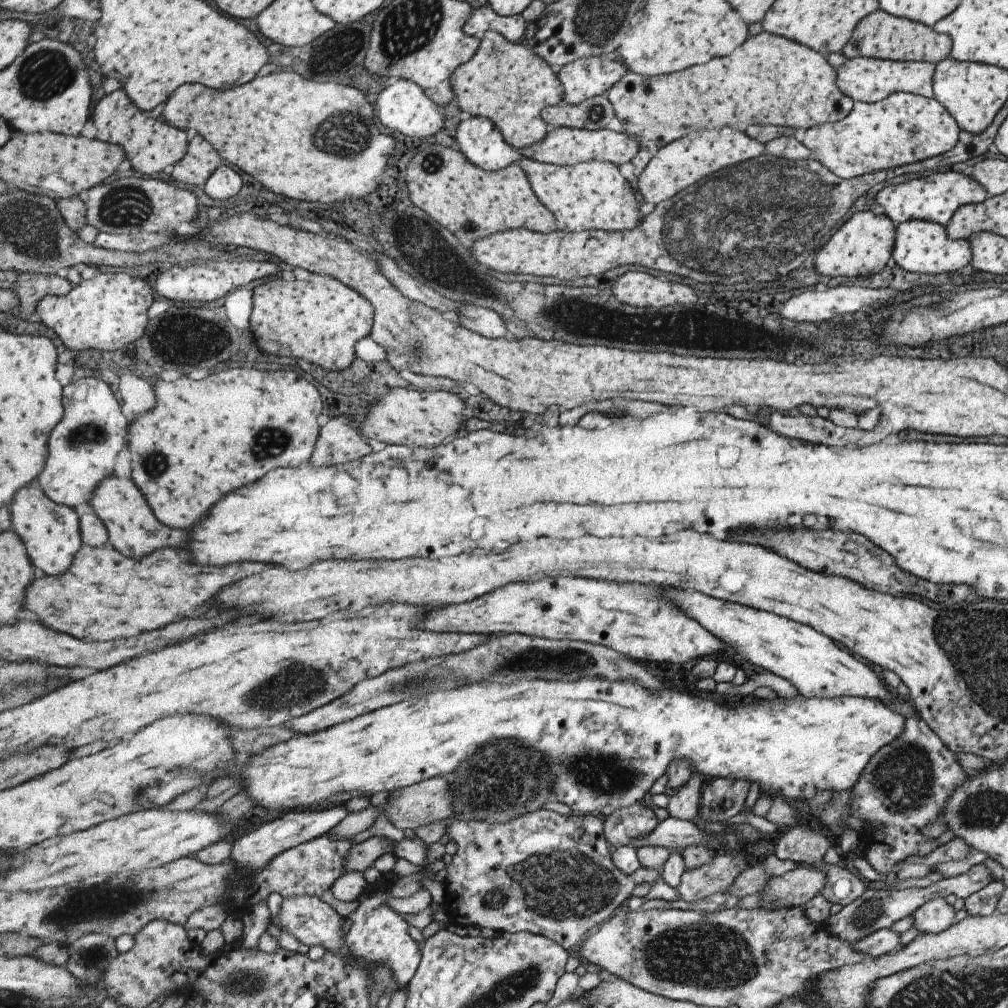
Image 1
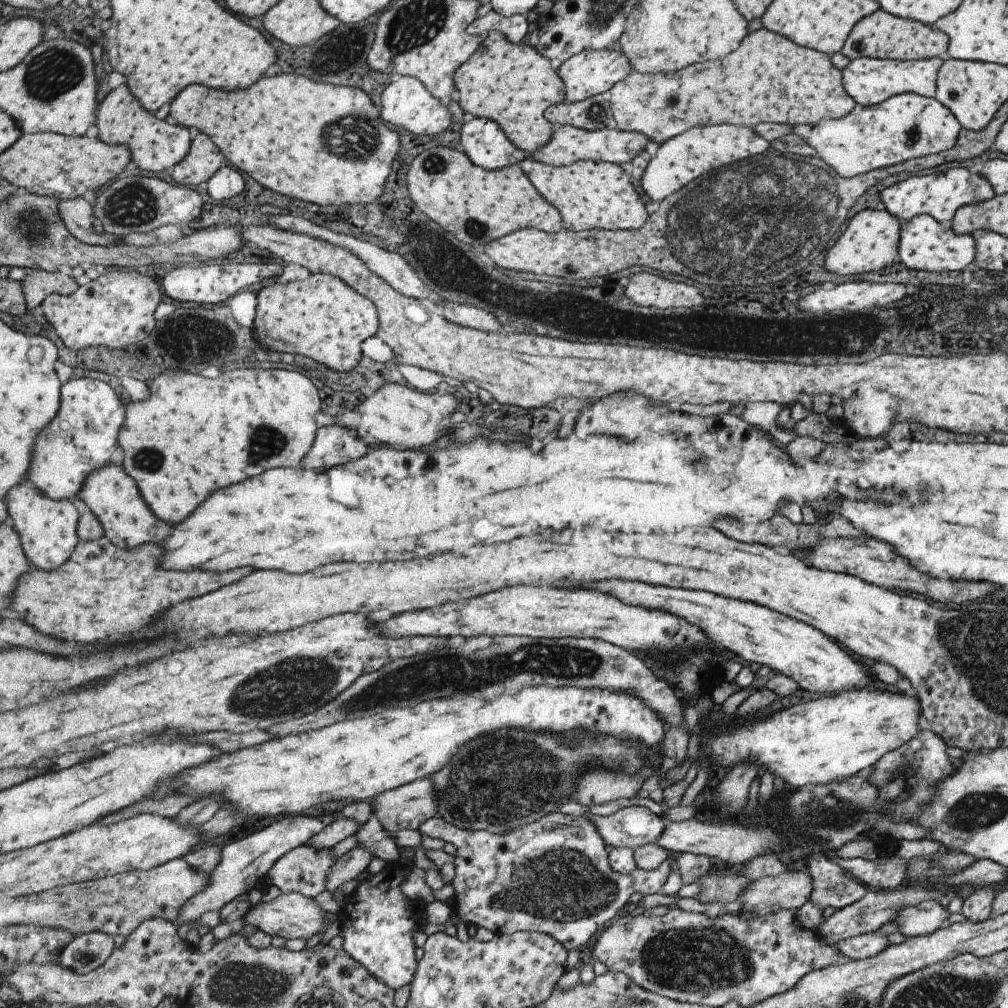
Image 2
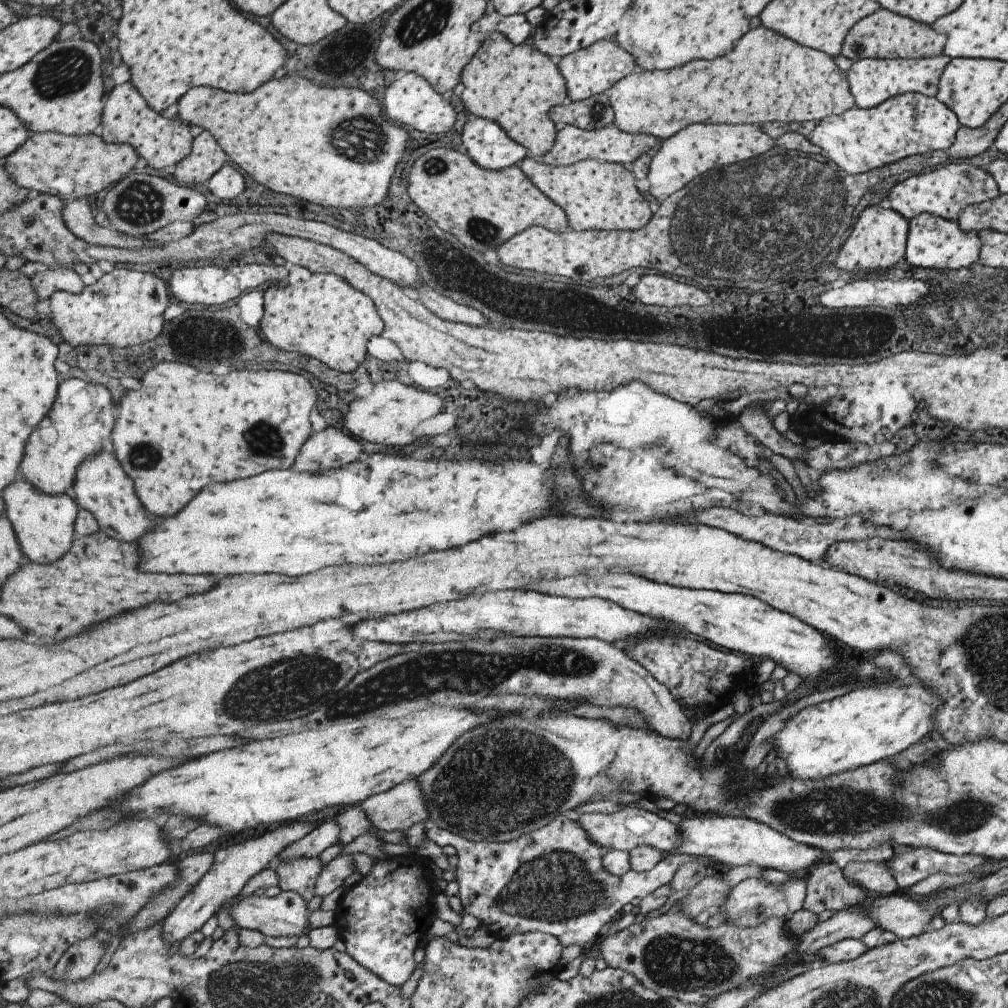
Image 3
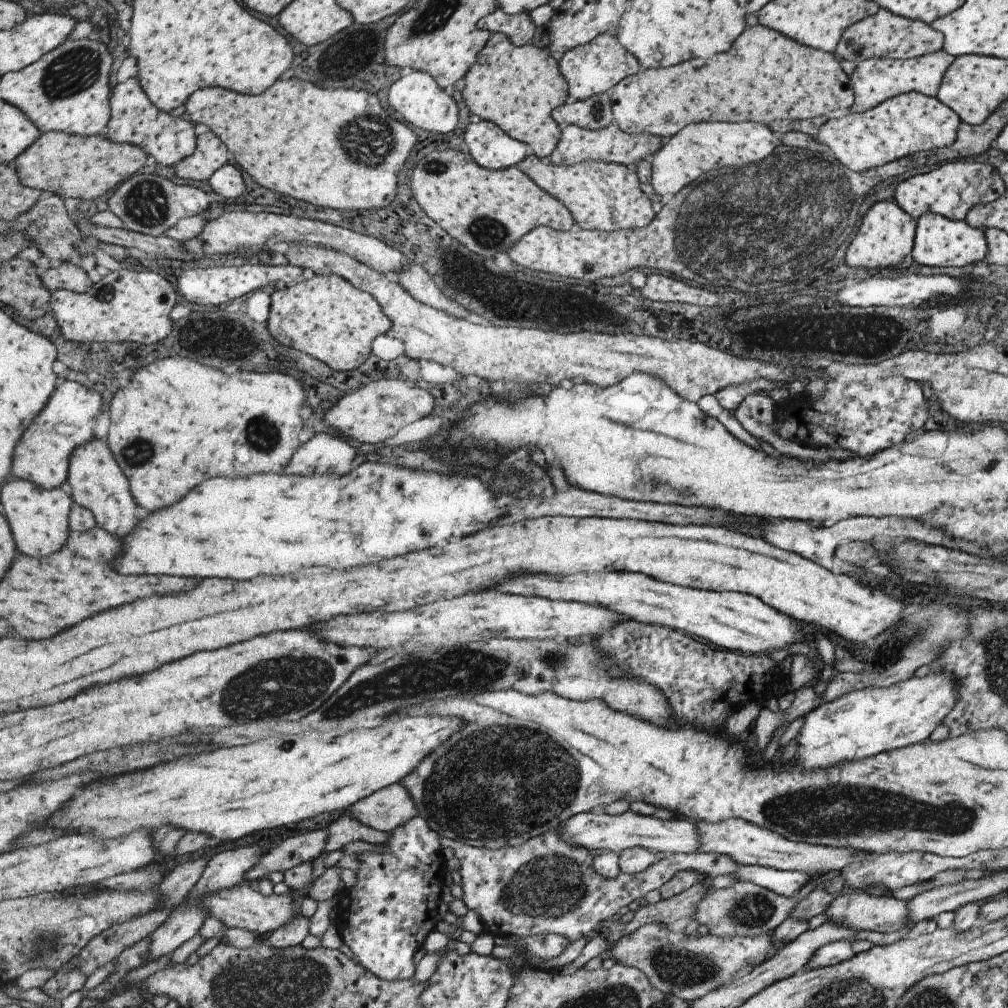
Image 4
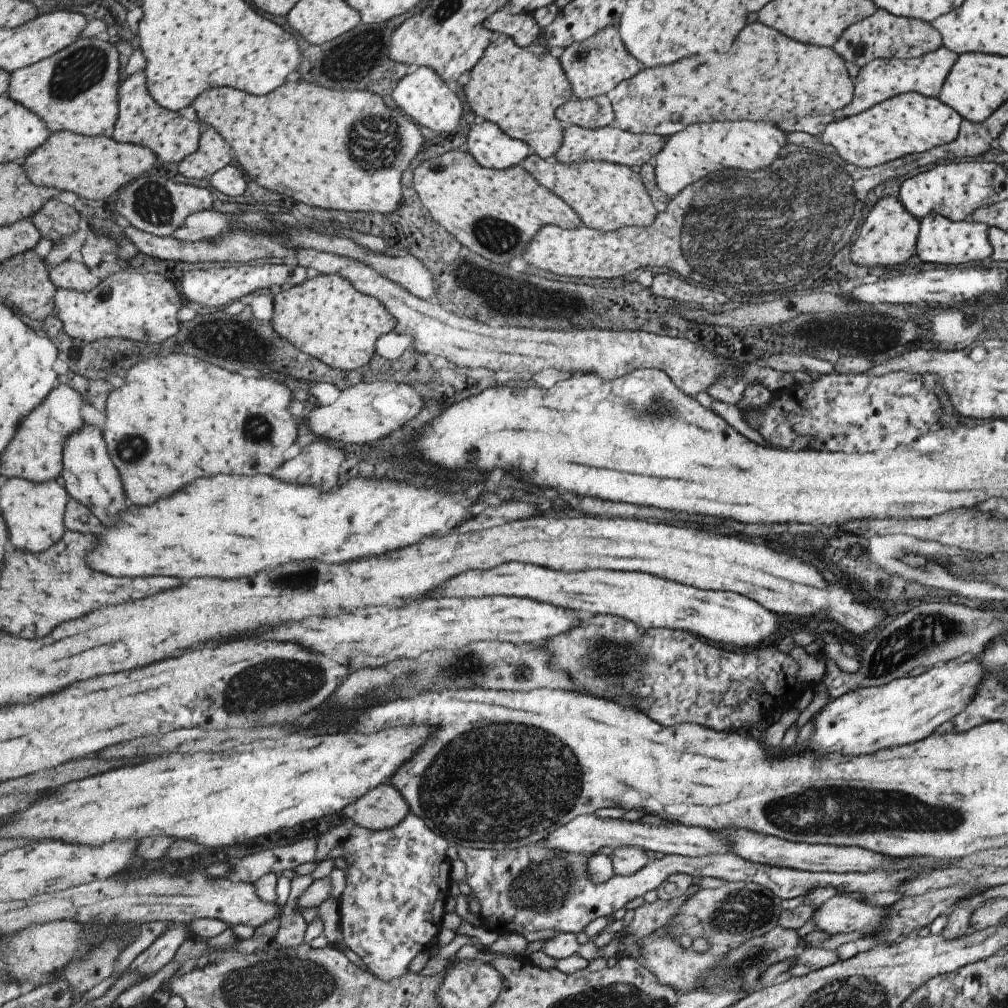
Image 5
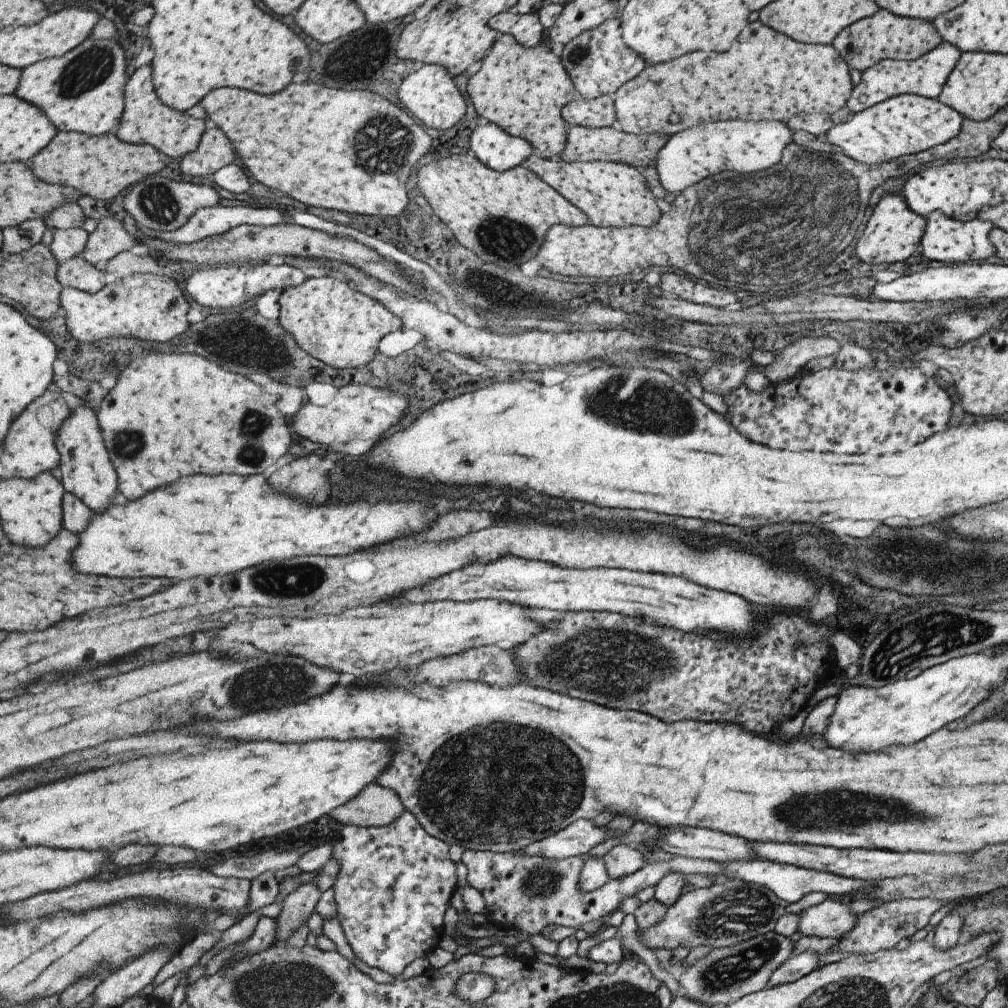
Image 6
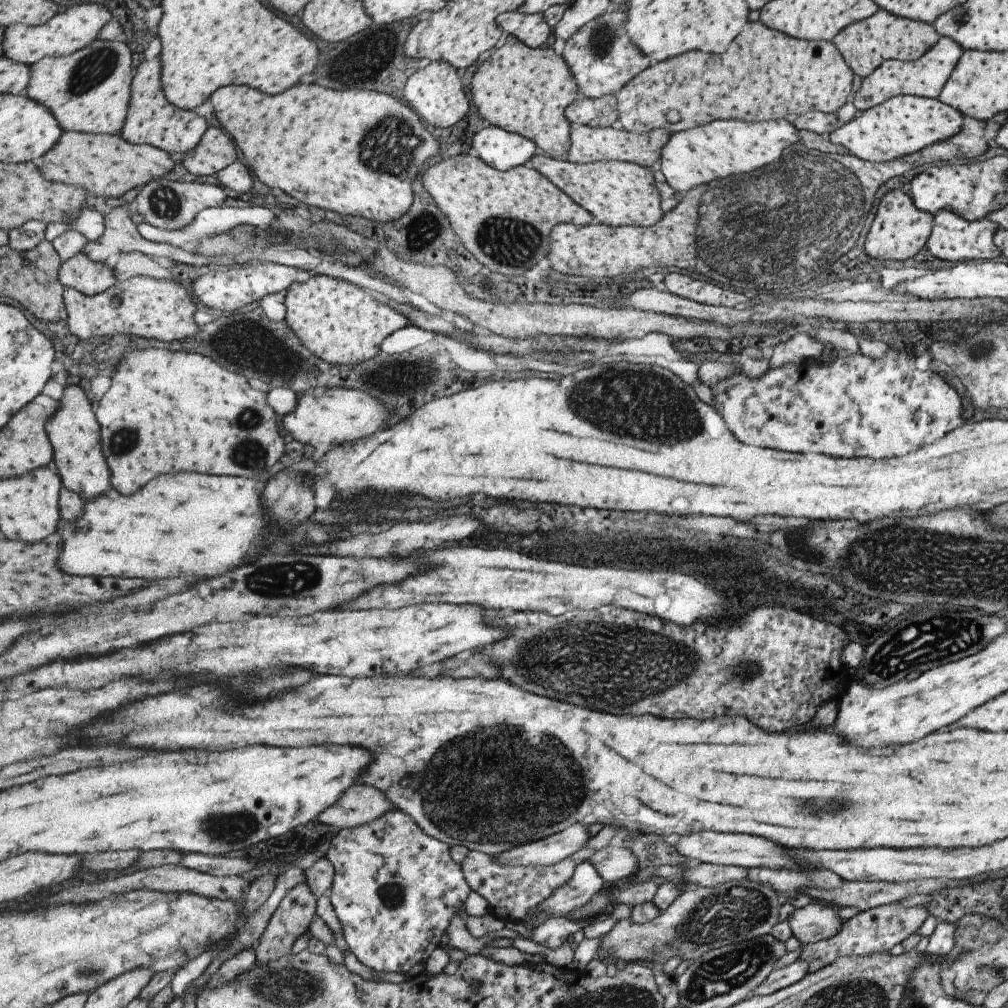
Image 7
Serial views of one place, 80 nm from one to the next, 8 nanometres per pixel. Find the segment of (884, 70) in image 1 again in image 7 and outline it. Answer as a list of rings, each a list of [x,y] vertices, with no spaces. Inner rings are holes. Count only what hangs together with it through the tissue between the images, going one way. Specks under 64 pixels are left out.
[[[941,36],[917,60],[889,59],[882,62],[873,72],[862,79],[859,90],[852,95],[849,102],[860,112],[899,95],[937,99],[940,88],[949,78],[952,68],[954,68],[962,53],[963,49],[957,42],[949,37]]]

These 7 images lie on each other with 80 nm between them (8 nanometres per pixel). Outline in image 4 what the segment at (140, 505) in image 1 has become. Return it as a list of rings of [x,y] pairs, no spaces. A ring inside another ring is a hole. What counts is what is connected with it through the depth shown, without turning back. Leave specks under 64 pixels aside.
[[[95,438],[87,445],[81,445],[71,460],[69,472],[67,482],[71,488],[70,494],[76,503],[93,511],[99,527],[119,538],[127,537],[139,528],[139,518],[135,514],[137,502],[131,494],[127,475],[121,470],[121,465],[117,464],[108,441]]]

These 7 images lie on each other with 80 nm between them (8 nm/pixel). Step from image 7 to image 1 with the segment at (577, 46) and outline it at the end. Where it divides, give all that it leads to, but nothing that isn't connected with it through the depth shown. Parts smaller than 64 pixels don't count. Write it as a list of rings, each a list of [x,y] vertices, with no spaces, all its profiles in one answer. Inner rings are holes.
[[[615,56],[577,58],[558,68],[558,78],[564,86],[562,100],[576,105],[585,99],[603,95],[628,71]]]

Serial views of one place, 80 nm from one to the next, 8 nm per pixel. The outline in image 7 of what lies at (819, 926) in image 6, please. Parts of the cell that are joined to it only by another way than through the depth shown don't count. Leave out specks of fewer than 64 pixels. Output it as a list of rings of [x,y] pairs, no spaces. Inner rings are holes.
[[[807,904],[793,909],[786,921],[789,930],[801,945],[816,943],[821,939],[832,937],[841,926],[842,920],[836,916],[838,908],[819,904]]]

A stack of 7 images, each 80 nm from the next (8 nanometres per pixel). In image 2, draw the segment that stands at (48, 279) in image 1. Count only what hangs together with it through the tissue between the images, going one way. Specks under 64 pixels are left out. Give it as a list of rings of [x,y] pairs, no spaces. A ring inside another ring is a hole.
[[[35,269],[23,279],[24,293],[29,312],[43,304],[52,294],[70,295],[80,289],[77,279],[59,271]]]

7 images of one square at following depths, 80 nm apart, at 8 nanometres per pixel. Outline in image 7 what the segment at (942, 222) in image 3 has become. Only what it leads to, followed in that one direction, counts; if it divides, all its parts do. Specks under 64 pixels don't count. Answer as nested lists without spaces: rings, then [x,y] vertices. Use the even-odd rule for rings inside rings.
[[[938,210],[932,218],[930,235],[926,240],[927,250],[939,260],[959,262],[959,260],[998,260],[1001,256],[993,244],[993,233],[999,229],[996,222],[987,218],[968,221],[956,215],[953,211]]]

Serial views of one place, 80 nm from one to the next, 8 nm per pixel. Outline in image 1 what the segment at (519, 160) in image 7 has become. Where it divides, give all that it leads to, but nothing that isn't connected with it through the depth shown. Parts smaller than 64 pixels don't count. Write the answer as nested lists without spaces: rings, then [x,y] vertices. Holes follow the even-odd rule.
[[[473,117],[461,122],[456,131],[459,150],[478,167],[498,171],[521,160],[521,151],[507,141],[501,128],[489,117]]]

